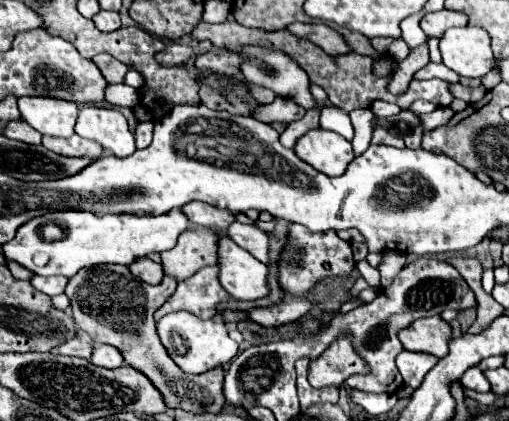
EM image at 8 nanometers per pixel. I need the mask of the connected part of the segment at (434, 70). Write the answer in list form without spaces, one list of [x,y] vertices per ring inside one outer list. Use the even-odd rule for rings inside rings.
[[[430,62],[426,68],[418,70],[418,72],[414,74],[414,78],[418,78],[418,80],[440,78],[440,80],[446,80],[446,82],[450,82],[450,84],[460,82],[460,76],[458,76],[456,72],[452,72],[452,70],[450,70],[450,68],[446,68],[444,64],[434,64],[434,62]]]

